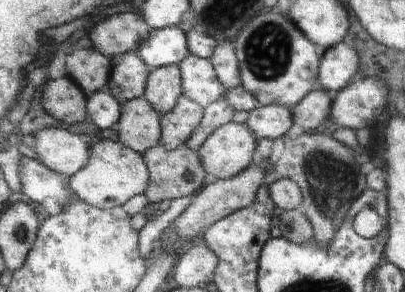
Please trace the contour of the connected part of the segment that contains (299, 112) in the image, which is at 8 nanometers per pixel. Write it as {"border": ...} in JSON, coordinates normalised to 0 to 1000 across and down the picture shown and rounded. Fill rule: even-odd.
{"border":[[[790,298],[768,308],[719,380],[726,445],[765,452],[800,421],[812,397],[820,329],[810,312],[798,312]]]}

